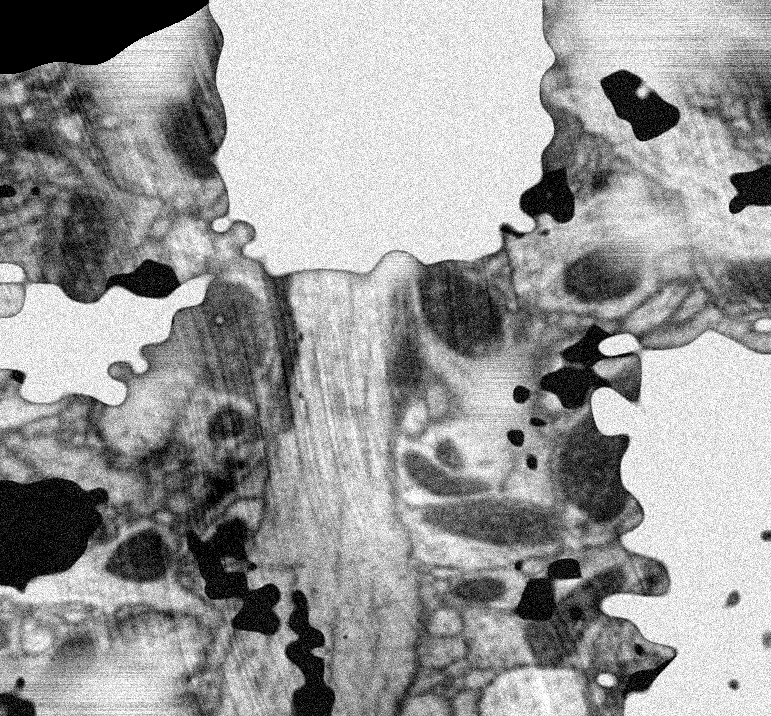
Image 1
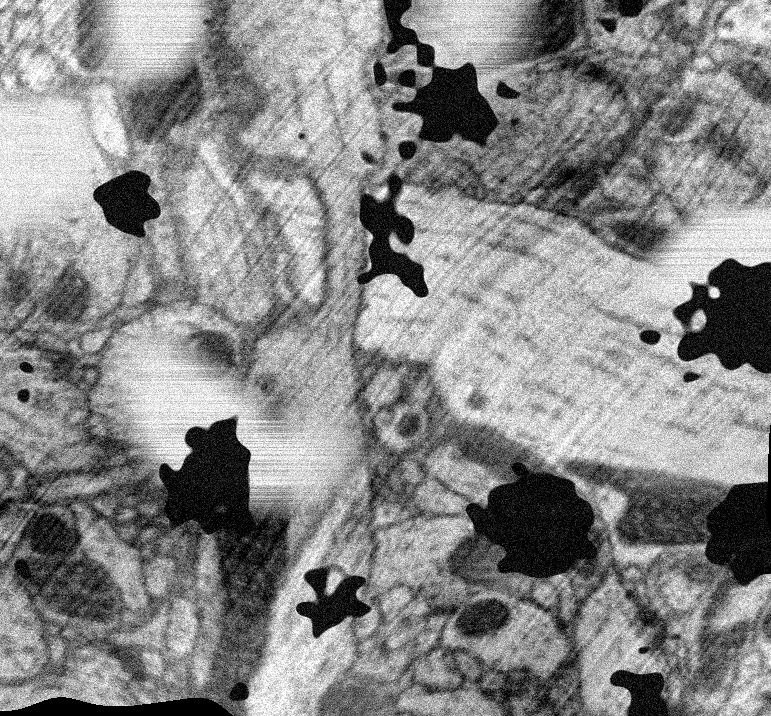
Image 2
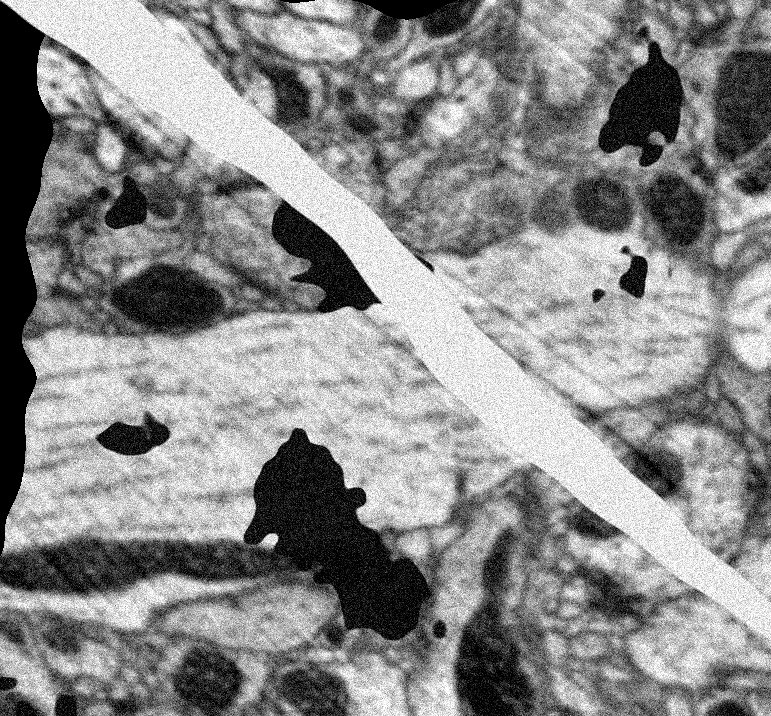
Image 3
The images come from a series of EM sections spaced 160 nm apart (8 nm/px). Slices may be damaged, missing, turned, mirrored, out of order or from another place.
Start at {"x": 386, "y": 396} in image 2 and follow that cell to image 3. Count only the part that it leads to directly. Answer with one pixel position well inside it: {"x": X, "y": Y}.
{"x": 417, "y": 544}

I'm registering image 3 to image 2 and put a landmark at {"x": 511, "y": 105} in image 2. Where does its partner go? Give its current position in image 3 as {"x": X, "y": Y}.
{"x": 353, "y": 176}

